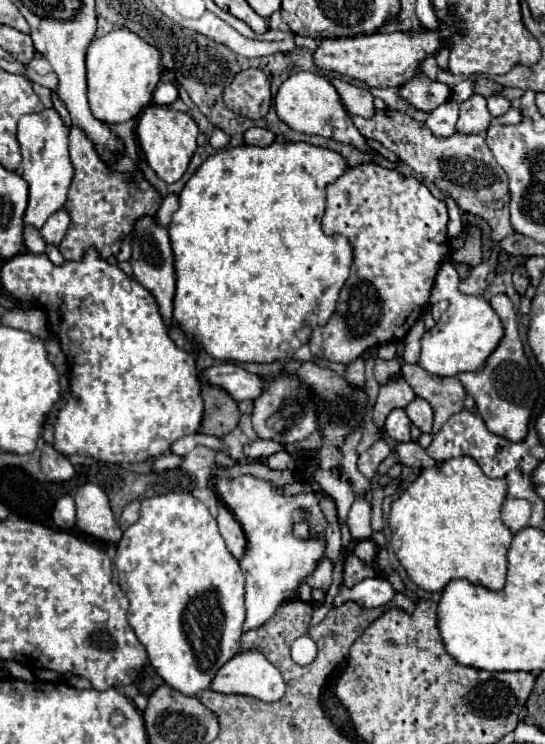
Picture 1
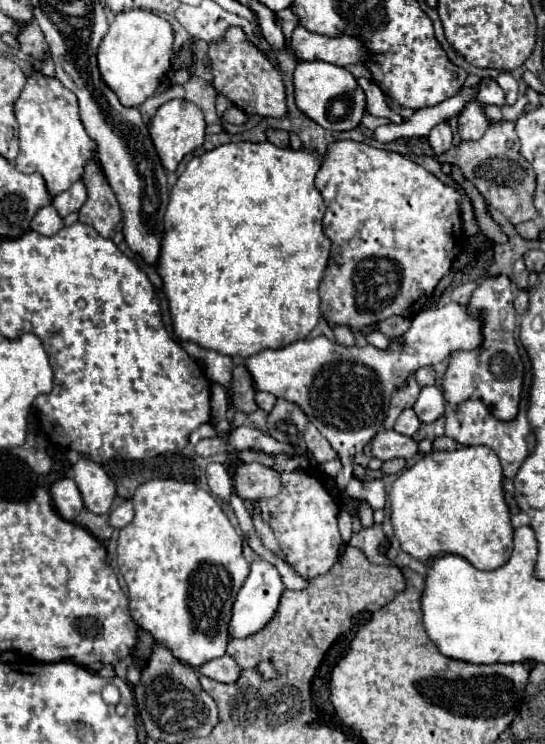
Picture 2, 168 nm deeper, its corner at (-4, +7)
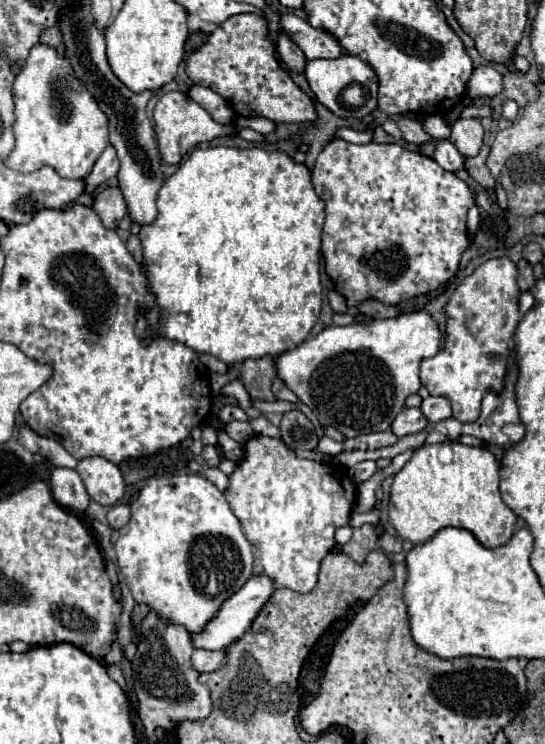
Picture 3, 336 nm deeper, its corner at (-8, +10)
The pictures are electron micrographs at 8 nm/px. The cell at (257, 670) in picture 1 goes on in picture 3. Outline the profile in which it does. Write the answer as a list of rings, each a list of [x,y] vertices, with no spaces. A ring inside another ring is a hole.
[[[195,650],[191,656],[193,670],[197,672],[213,672],[217,670],[225,660],[223,652],[209,652],[209,650]]]

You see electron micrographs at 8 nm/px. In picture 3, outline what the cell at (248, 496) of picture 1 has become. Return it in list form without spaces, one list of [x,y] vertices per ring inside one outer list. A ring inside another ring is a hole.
[[[253,576],[251,580],[247,580],[239,592],[235,592],[231,598],[225,600],[225,604],[219,608],[217,616],[213,616],[213,620],[209,620],[209,624],[205,624],[205,628],[199,634],[191,634],[193,648],[225,650],[227,646],[231,646],[235,640],[239,640],[249,630],[251,622],[255,620],[255,616],[259,614],[263,604],[271,598],[273,590],[275,590],[273,582],[267,576]]]

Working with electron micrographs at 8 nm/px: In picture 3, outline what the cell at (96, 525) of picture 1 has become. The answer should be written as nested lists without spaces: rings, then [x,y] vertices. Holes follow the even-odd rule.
[[[99,456],[83,458],[75,470],[81,476],[91,500],[103,506],[113,506],[123,498],[125,482],[113,462]]]

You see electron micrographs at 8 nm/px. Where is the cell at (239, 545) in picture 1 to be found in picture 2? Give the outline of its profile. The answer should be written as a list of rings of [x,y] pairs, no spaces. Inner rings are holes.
[[[211,463],[207,467],[207,479],[209,479],[211,493],[217,499],[221,499],[223,503],[229,503],[229,497],[233,493],[233,479],[231,479],[227,467],[219,465],[219,463]]]

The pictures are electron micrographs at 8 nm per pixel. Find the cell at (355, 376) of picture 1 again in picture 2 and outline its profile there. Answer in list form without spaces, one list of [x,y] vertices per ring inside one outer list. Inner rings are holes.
[[[335,327],[333,333],[335,333],[335,339],[337,339],[339,345],[343,345],[343,347],[353,347],[355,345],[355,337],[347,327]]]

